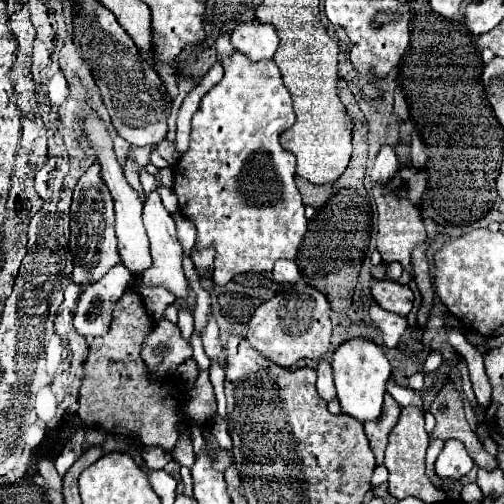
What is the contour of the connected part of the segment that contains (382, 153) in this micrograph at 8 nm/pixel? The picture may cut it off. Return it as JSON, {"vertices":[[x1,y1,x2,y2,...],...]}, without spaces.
{"vertices":[[382,145,378,151,378,157,374,161,374,167,370,171,372,181,386,183,396,171,398,171,398,159,396,159,394,149,390,145]]}

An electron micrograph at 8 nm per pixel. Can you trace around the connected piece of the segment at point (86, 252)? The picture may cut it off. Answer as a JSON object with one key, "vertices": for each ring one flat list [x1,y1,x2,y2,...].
{"vertices":[[92,165,76,183,72,209,70,209,70,251,74,257,72,281,78,285,92,285,102,279,110,267,120,263,120,255,116,251,114,237,114,207,104,181,100,179,100,171]]}

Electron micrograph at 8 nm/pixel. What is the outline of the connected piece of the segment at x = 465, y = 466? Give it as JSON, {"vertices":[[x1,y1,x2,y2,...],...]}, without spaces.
{"vertices":[[450,439,450,441,446,441,442,453,438,455,438,459,434,463,434,473,440,475,440,479,460,479,472,467,474,467,474,461,466,453,464,445,456,439]]}

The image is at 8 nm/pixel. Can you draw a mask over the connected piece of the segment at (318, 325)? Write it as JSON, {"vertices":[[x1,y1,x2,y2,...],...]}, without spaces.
{"vertices":[[294,285,286,293,278,293,276,297,268,299,268,303,264,303,264,307,256,309,252,315,246,333,252,347,282,367,292,367,298,359,318,361,330,349,330,337,330,305,320,291,308,285]]}

